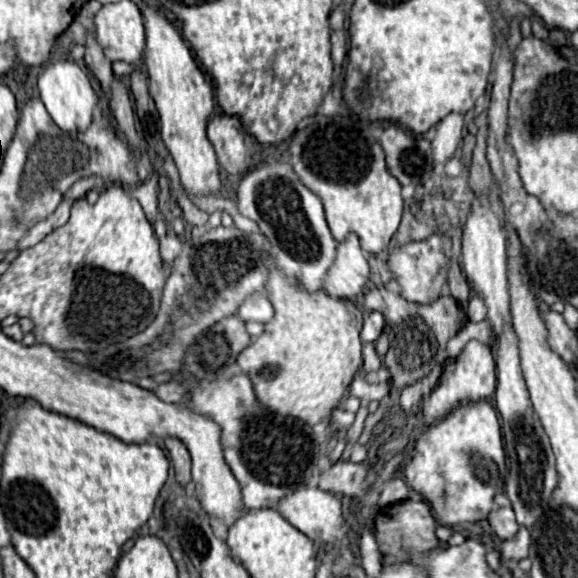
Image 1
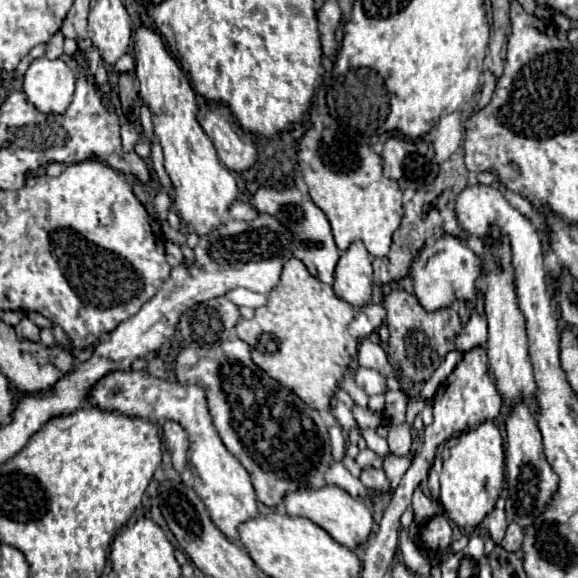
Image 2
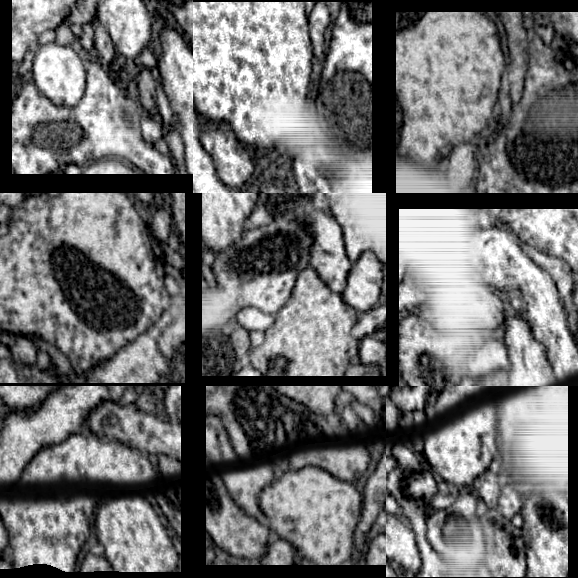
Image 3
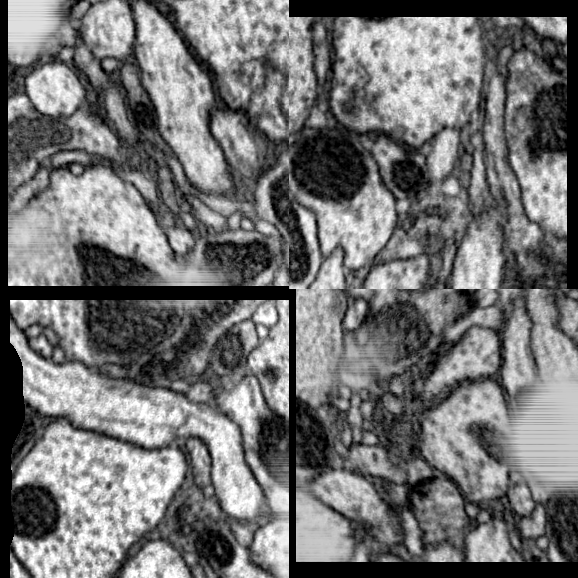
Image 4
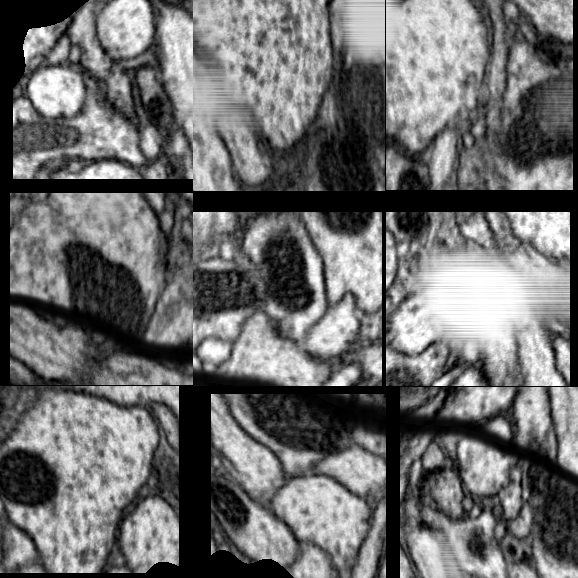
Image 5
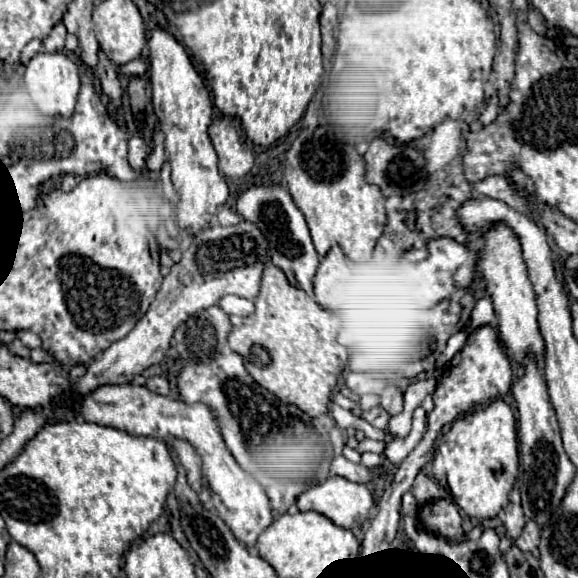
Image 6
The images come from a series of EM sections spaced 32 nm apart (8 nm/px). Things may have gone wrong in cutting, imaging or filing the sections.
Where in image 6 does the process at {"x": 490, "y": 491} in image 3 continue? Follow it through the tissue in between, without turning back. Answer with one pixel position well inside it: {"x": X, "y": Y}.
{"x": 513, "y": 518}

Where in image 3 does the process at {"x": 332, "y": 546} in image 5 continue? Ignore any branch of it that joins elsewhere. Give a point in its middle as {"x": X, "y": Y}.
{"x": 321, "y": 515}

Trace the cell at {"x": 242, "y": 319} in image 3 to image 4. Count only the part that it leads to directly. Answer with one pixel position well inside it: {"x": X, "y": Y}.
{"x": 267, "y": 315}

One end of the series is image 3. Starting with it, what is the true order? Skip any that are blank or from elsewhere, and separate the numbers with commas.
3, 2, 6, 5, 1, 4

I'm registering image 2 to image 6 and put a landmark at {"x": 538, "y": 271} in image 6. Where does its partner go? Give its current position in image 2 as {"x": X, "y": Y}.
{"x": 528, "y": 285}

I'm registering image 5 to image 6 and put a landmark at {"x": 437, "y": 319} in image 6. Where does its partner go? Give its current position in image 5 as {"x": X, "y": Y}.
{"x": 424, "y": 364}

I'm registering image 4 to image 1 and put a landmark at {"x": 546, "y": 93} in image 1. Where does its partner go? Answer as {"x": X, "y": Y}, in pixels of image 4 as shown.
{"x": 542, "y": 109}

